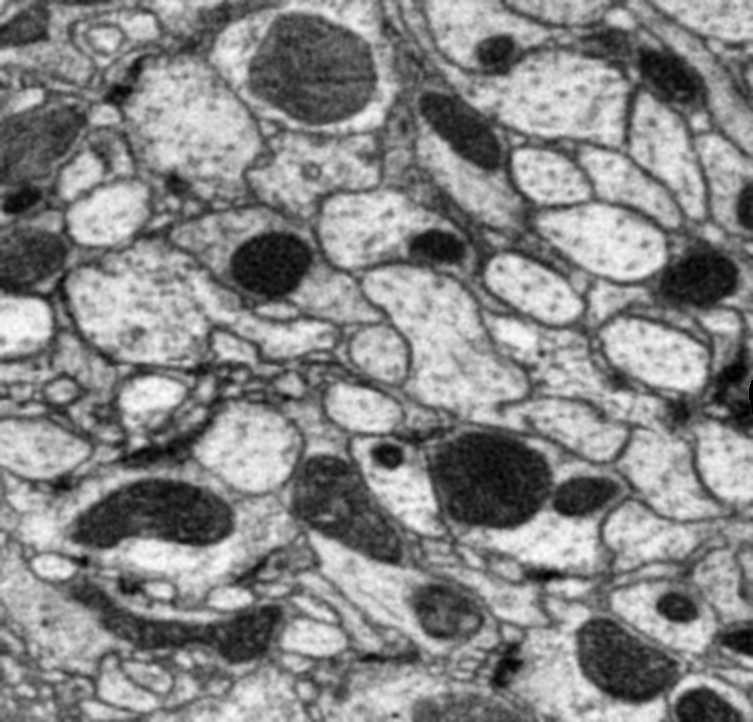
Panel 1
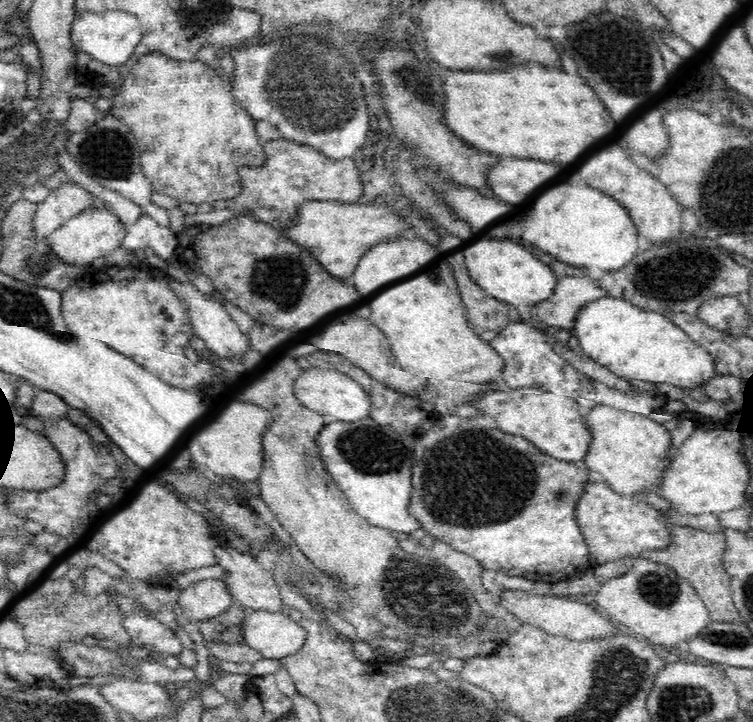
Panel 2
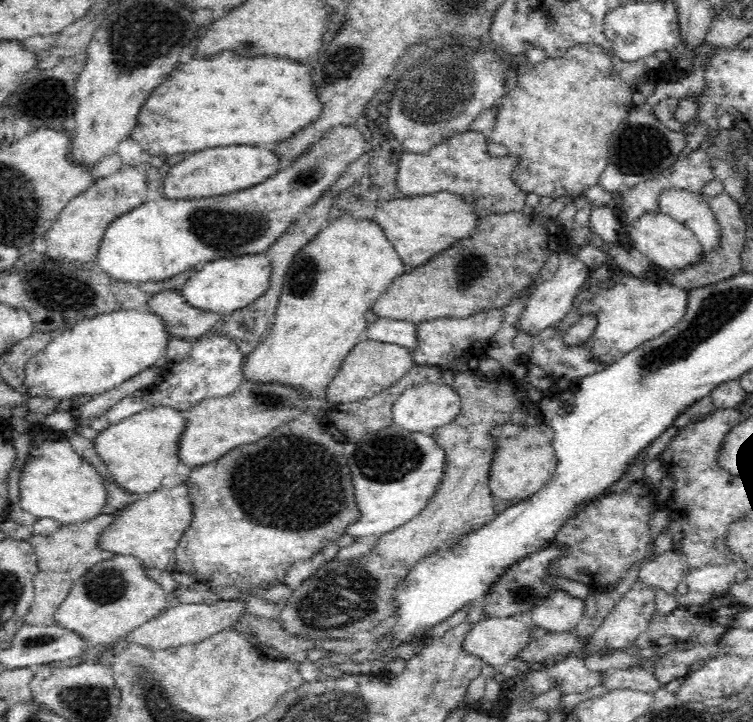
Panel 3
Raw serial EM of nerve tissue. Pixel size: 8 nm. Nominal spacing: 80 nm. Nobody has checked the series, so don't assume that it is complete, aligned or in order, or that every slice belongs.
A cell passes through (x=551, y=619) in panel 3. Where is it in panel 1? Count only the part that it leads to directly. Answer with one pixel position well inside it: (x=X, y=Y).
(x=238, y=597)

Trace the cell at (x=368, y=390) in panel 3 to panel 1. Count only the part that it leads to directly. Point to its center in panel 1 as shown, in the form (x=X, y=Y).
(x=381, y=351)

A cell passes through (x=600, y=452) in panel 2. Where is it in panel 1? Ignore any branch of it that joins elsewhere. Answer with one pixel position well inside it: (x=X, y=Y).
(x=660, y=464)

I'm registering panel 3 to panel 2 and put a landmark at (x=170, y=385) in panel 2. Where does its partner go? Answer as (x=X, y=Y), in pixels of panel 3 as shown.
(x=606, y=368)

